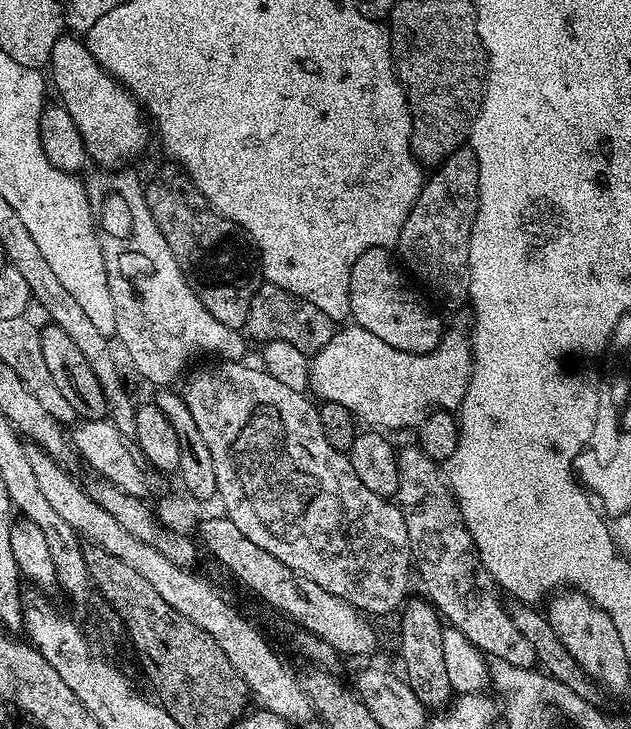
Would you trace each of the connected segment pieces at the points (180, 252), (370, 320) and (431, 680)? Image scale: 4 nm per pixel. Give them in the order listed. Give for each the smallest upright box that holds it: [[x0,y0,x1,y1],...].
[[144,167,262,329],[348,248,446,356],[399,598,453,710]]

